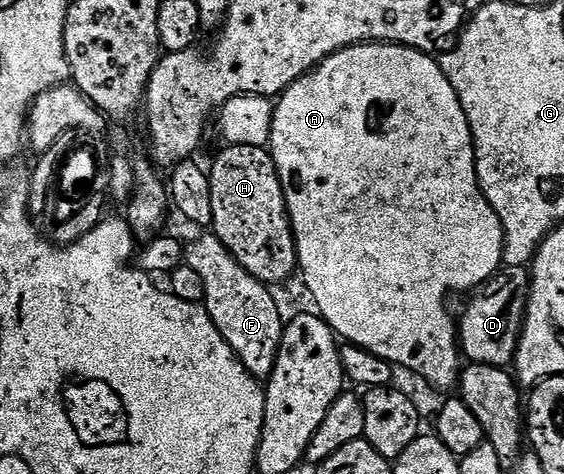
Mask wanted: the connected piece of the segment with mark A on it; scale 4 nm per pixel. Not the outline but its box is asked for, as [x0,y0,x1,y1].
[268,43,506,389]

